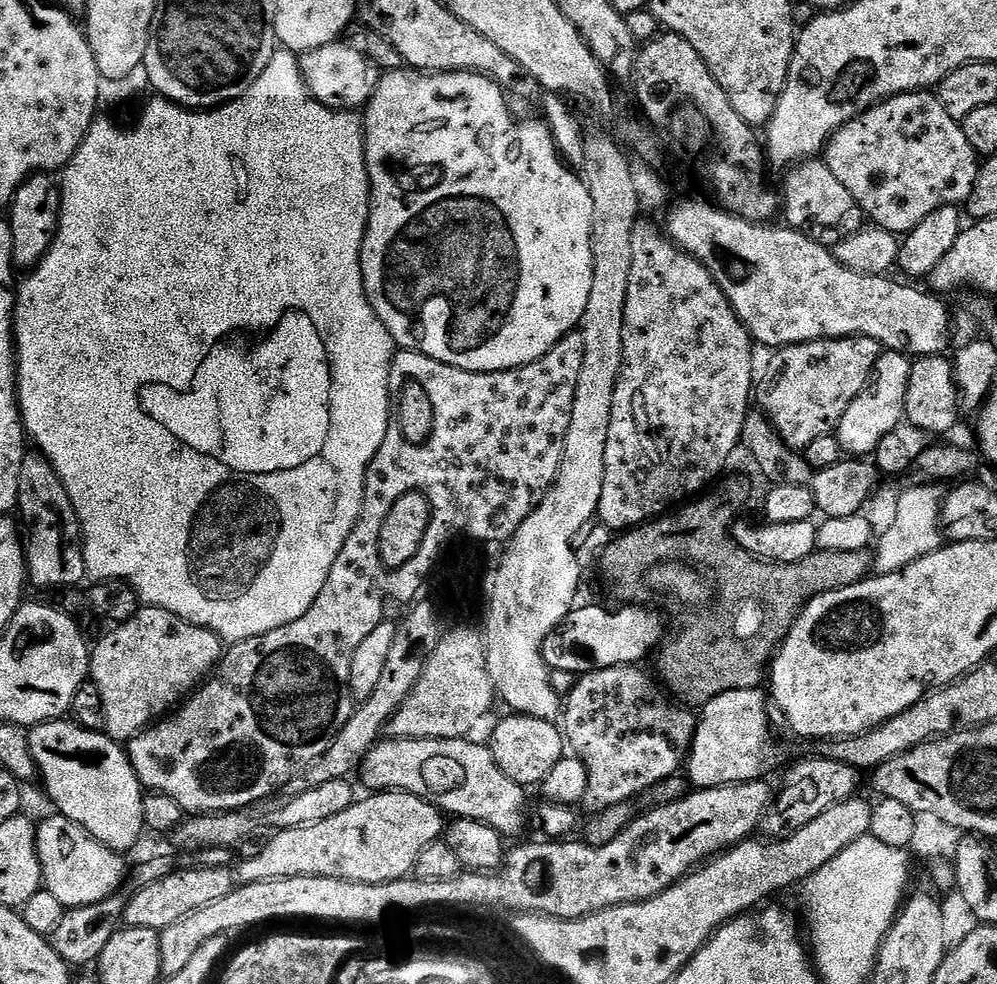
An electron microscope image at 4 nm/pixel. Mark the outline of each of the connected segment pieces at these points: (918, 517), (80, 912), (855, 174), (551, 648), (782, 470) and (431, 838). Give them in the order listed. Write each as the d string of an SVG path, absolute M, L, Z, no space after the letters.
M936 484L917 485L899 496L890 524L881 538L879 535L877 539L873 555L873 569L877 575L904 569L916 562L918 558L925 557L930 552L936 552L941 547L940 508L943 491Z
M160 854L154 858L150 858L129 871L126 888L121 889L112 896L103 899L102 902L91 903L90 906L67 909L59 920L59 924L50 936L50 942L58 951L60 957L63 958L70 966L78 968L86 964L95 963L97 957L100 956L103 947L113 936L123 919L125 906L131 893L148 886L152 882L161 881L162 878L168 877L179 869L180 862L170 854Z
M928 90L901 92L899 96L889 96L887 100L881 100L879 104L874 105L870 110L866 110L862 116L856 116L850 122L846 122L828 140L828 147L822 153L822 160L833 171L834 177L846 186L846 190L853 195L863 215L875 227L884 228L887 232L897 234L906 234L910 230L914 230L914 226L918 226L918 222L922 222L922 218L926 218L926 214L934 214L934 210L945 208L951 204L960 206L967 202L974 190L974 182L976 175L980 172L981 165L978 154L972 149L970 142L966 142L966 134L961 128L961 121L950 118L950 114L946 114L946 110L942 106L939 95Z
M588 604L585 608L580 608L581 606L573 607L572 611L569 612L566 619L564 619L561 624L549 634L546 638L546 642L542 646L542 658L546 662L546 666L551 669L558 669L564 671L570 671L575 674L583 674L586 672L595 672L598 668L619 668L621 666L636 666L648 656L648 652L655 653L657 649L661 647L662 641L665 639L664 636L664 624L660 621L660 616L656 612L651 612L651 607L648 606L620 606L622 608L618 609L617 612L611 612L608 608L599 608L596 604Z
M759 410L749 411L744 423L743 439L748 440L748 448L752 451L752 456L756 459L756 464L760 467L760 472L766 479L772 480L773 485L777 484L802 484L806 485L814 494L817 509L827 519L850 518L859 516L865 511L868 499L872 496L872 491L876 488L876 476L878 469L875 463L865 462L860 458L842 458L834 466L829 468L817 468L811 474L810 465L799 451L793 450L777 436L775 429L768 422L767 416Z
M399 790L368 794L365 800L357 799L346 810L342 810L342 814L334 814L334 818L326 818L326 822L279 829L275 833L277 836L261 852L254 853L249 860L242 861L237 868L234 868L234 880L237 885L299 876L338 878L367 884L385 884L391 880L403 880L415 869L418 854L422 854L426 846L443 837L445 827L445 813L414 794Z

